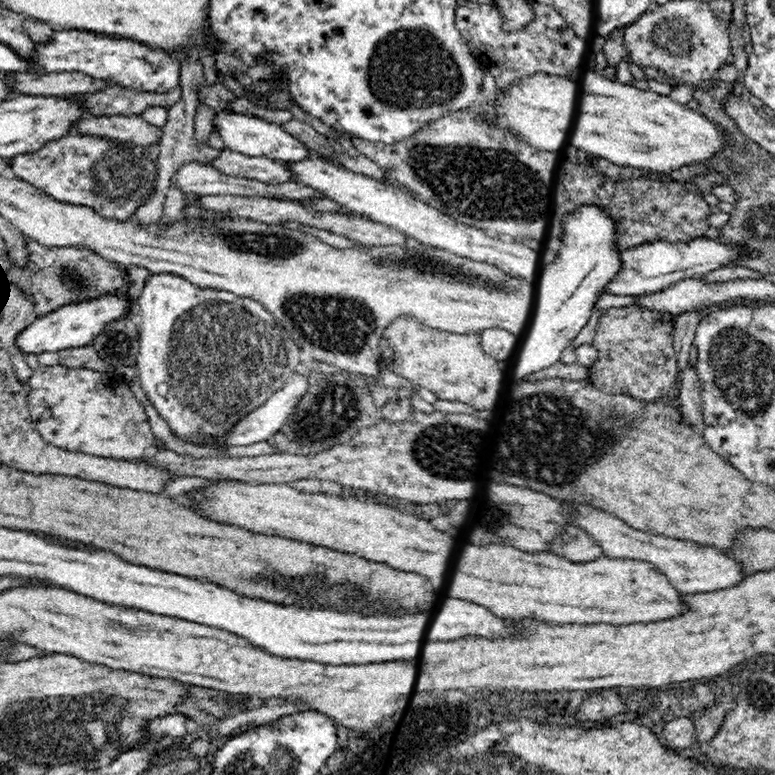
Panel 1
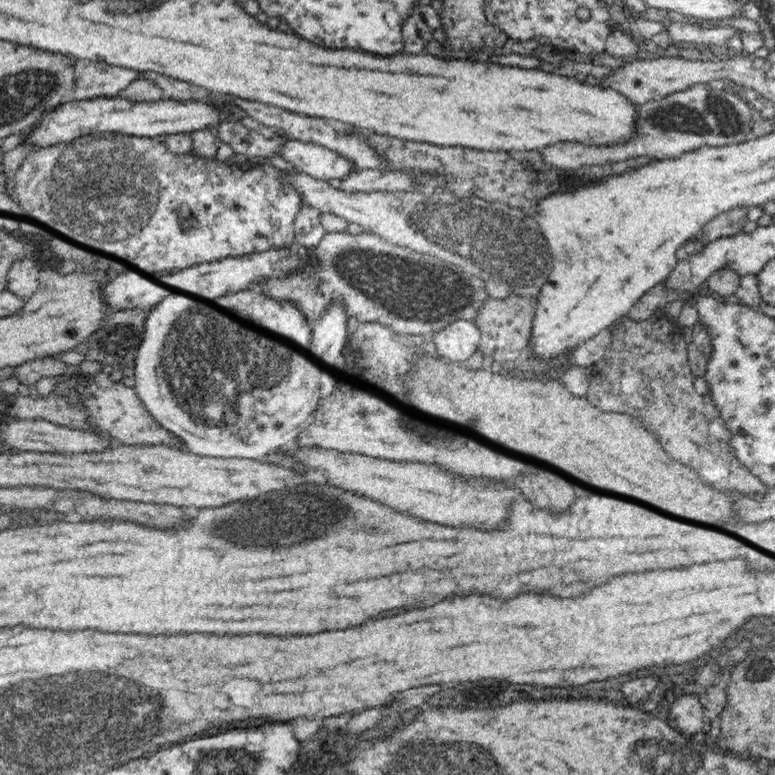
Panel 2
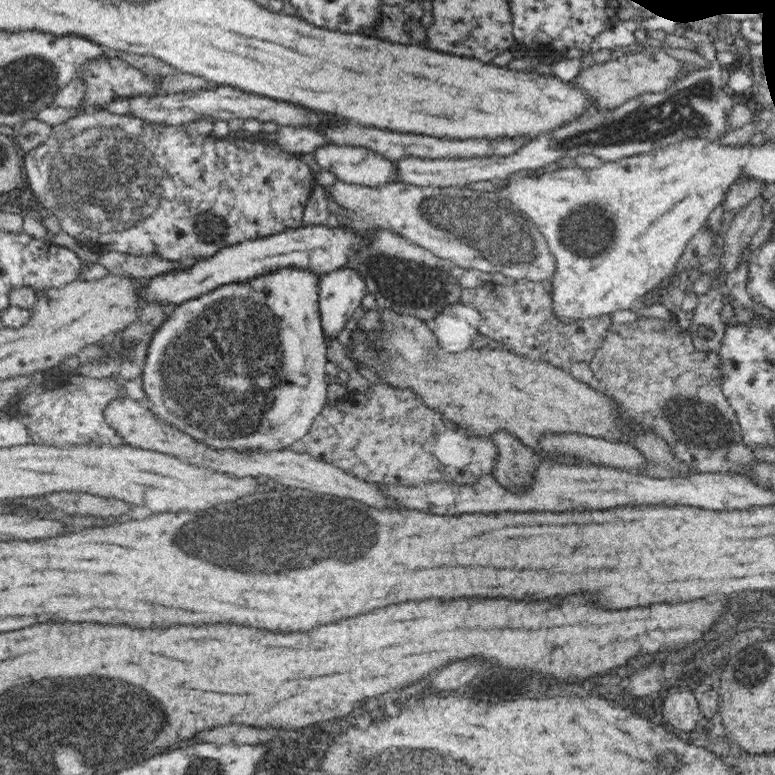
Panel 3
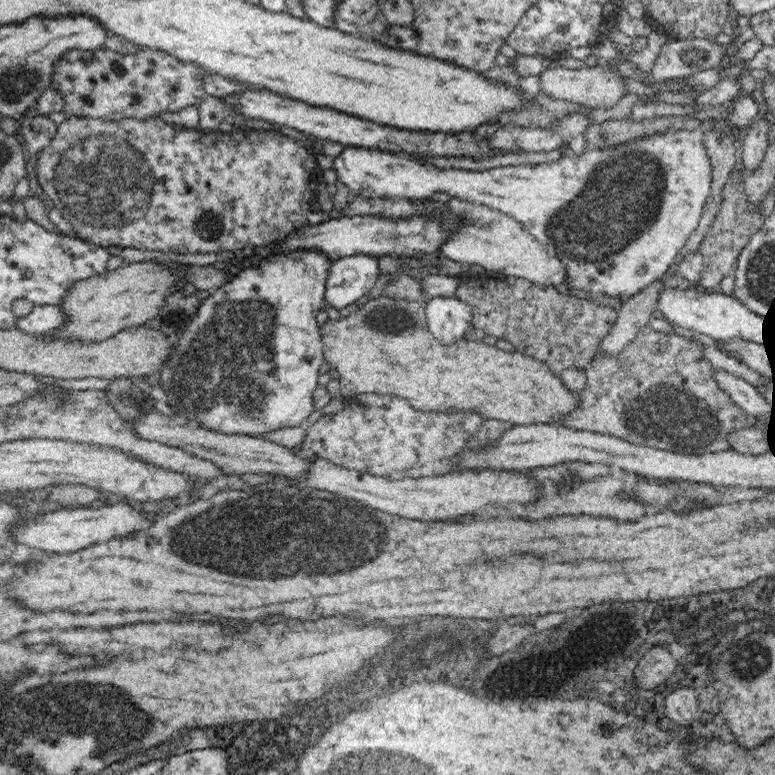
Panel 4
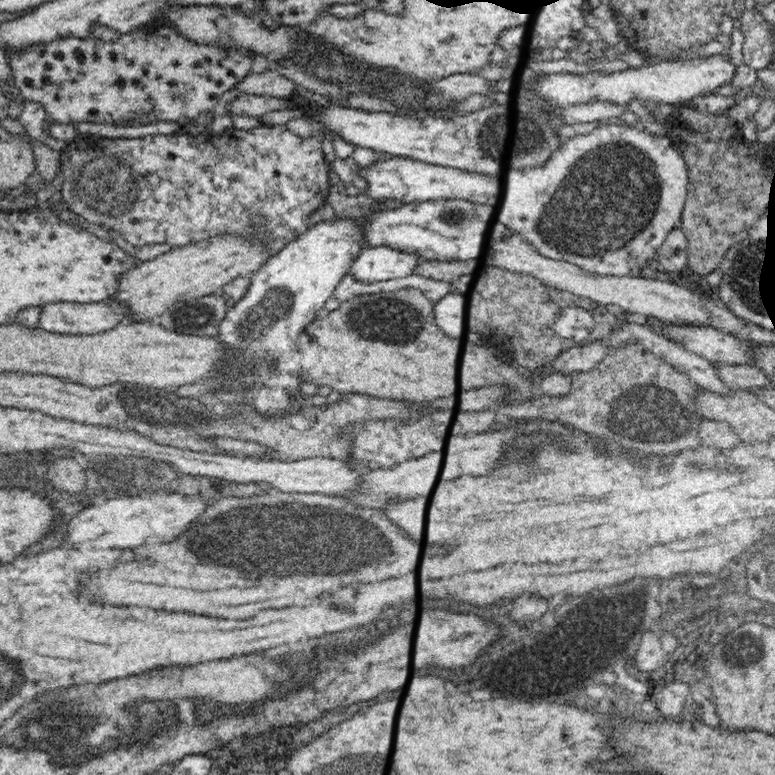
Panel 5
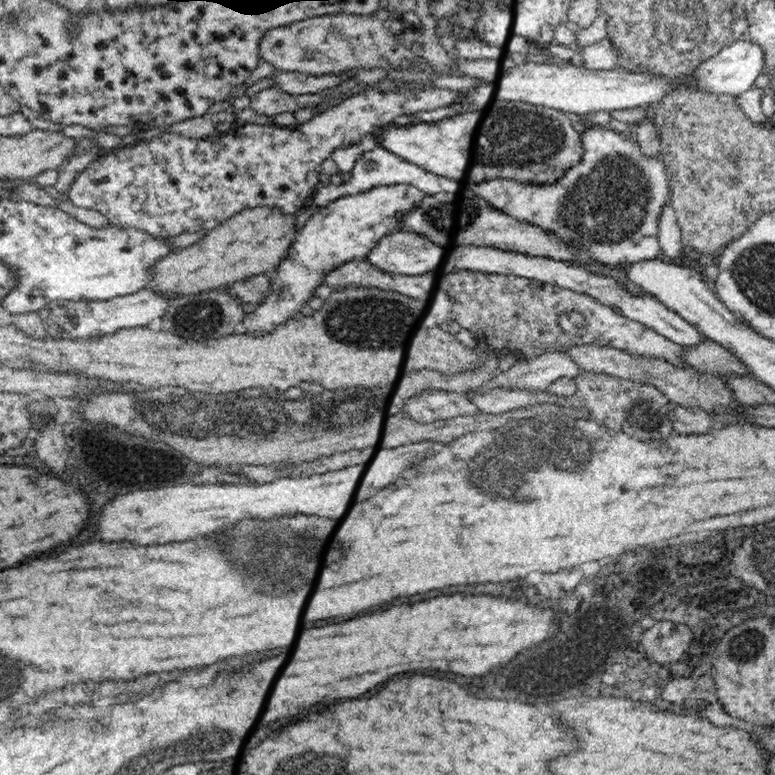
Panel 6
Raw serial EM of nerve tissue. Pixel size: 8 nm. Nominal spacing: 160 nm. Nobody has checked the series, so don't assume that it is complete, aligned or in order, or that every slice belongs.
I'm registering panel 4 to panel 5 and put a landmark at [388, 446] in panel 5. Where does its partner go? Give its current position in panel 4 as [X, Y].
[376, 444]

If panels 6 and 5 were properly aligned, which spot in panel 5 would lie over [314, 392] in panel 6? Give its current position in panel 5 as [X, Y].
[315, 391]

